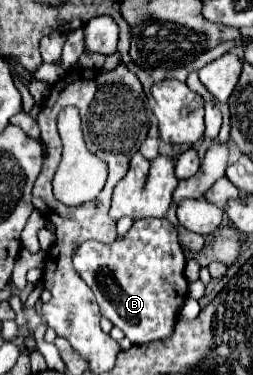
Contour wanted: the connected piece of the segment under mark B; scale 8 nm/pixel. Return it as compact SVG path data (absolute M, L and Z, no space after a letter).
M165 216L163 218L135 220L131 230L125 234L125 238L117 238L111 244L101 244L95 240L83 242L79 246L79 252L75 252L73 266L79 272L79 276L93 290L97 304L101 308L101 314L107 320L111 320L113 326L121 328L133 344L161 340L173 332L177 312L187 298L187 280L183 276L185 256L183 256L183 250L179 246L177 230L171 222L167 222Z

